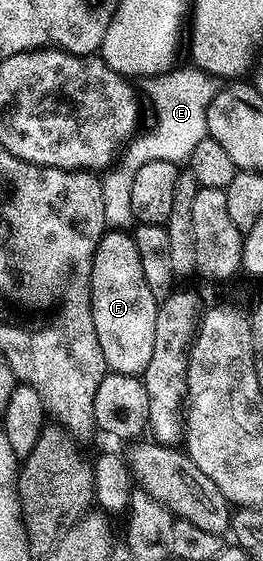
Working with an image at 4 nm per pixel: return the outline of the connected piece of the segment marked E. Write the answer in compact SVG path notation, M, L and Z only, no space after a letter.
M174 68L167 74L144 79L145 94L149 97L154 112L157 113L157 123L154 124L153 130L147 131L146 134L138 133L124 147L116 165L104 171L105 179L103 177L100 179L99 189L103 196L103 212L105 221L110 227L129 228L134 225L135 219L131 212L131 180L135 180L135 172L139 172L143 164L151 164L151 160L184 163L195 148L195 144L199 144L199 140L206 138L209 133L207 108L217 95L219 86L204 70L188 69Z

